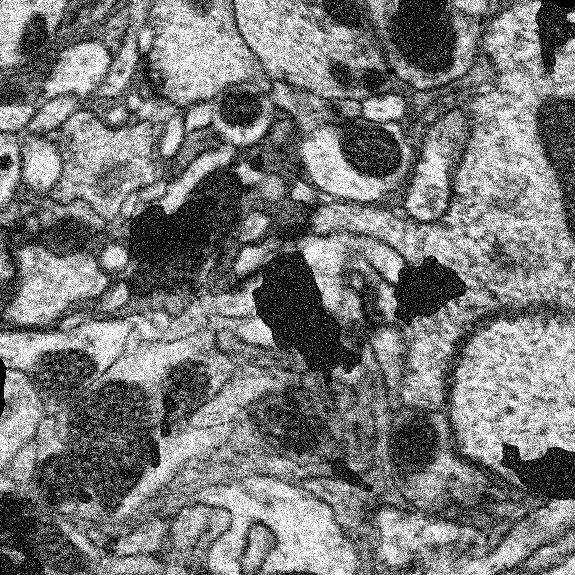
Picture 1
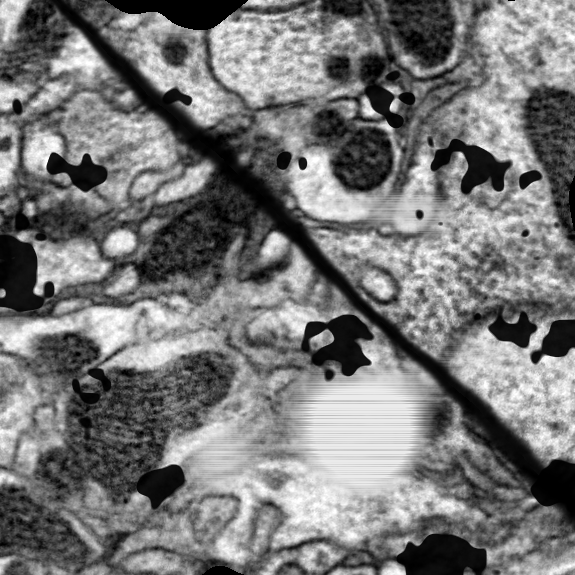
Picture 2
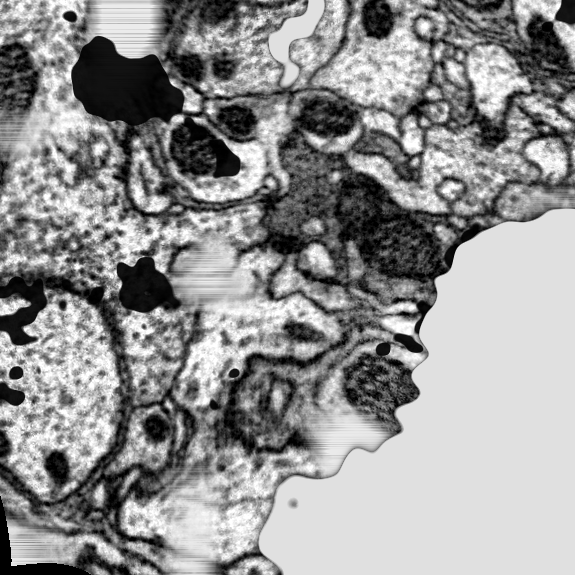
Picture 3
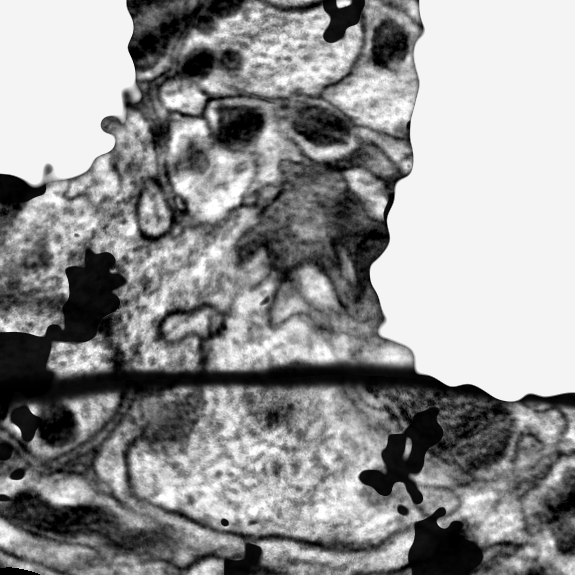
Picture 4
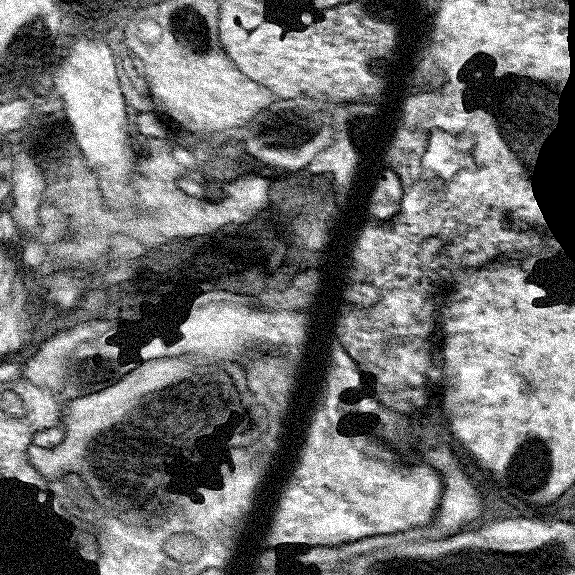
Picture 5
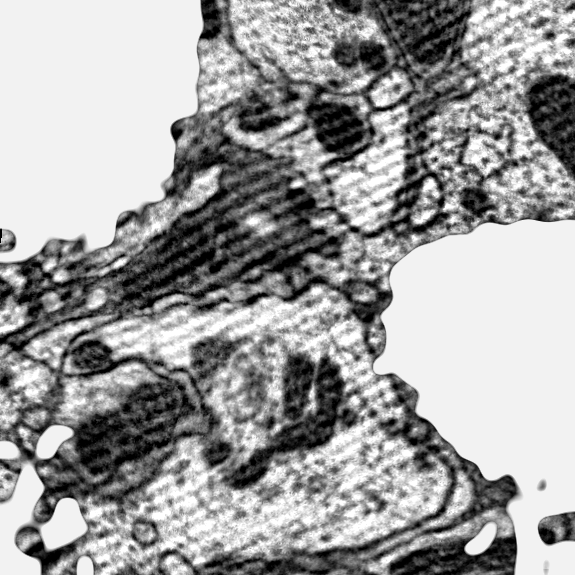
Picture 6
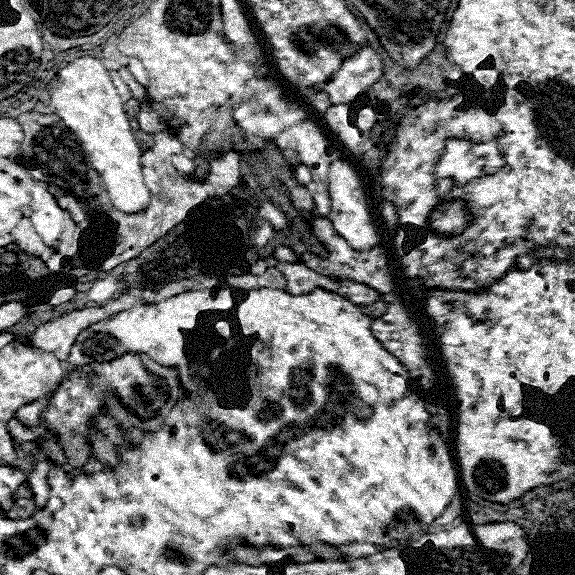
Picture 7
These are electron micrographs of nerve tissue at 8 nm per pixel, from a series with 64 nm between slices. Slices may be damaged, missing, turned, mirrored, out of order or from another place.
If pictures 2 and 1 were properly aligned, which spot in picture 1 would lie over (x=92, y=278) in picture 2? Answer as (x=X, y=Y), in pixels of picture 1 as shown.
(x=92, y=294)

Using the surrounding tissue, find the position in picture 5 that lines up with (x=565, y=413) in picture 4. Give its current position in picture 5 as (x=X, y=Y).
(x=23, y=450)

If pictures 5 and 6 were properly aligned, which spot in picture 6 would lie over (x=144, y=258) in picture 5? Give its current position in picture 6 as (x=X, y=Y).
(x=130, y=260)

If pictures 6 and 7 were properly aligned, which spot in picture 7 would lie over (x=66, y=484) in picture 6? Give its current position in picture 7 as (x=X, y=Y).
(x=47, y=477)

